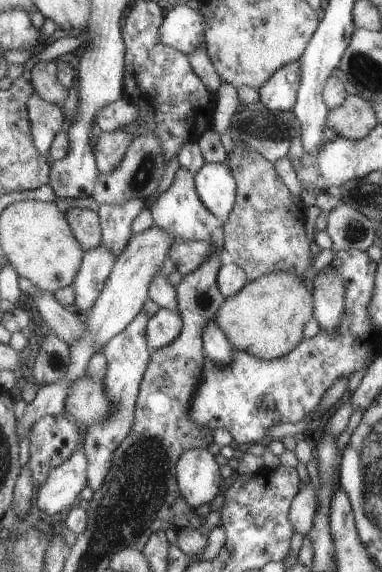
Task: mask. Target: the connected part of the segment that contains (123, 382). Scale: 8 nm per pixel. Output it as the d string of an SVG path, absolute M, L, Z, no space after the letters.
M142 310L139 316L122 333L113 337L103 350L109 359L108 373L104 381L115 411L109 415L107 421L91 425L86 433L84 449L89 463L87 477L88 485L93 491L97 491L105 483L105 477L109 474L115 458L115 451L129 436L135 422L140 388L152 355L147 338L150 319L151 317L149 318L149 315Z

